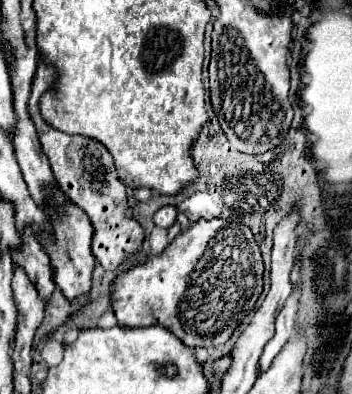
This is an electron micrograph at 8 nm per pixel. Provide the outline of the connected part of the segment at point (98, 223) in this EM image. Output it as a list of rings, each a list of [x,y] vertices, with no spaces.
[[[38,62],[36,76],[32,80],[32,92],[28,98],[28,112],[36,126],[42,152],[46,154],[46,158],[52,166],[52,172],[54,172],[54,178],[60,186],[60,190],[68,196],[68,200],[72,204],[76,204],[80,210],[84,210],[88,214],[88,218],[94,226],[92,252],[94,252],[96,260],[100,262],[100,266],[104,270],[112,272],[120,264],[124,264],[130,256],[140,252],[142,242],[144,242],[144,230],[130,216],[126,186],[118,180],[114,160],[112,160],[110,152],[106,150],[106,146],[100,142],[94,142],[90,138],[84,138],[84,136],[68,136],[64,132],[58,132],[42,118],[42,114],[38,110],[38,100],[44,94],[44,90],[48,90],[52,86],[54,80],[56,80],[56,70],[46,66],[44,62]]]

